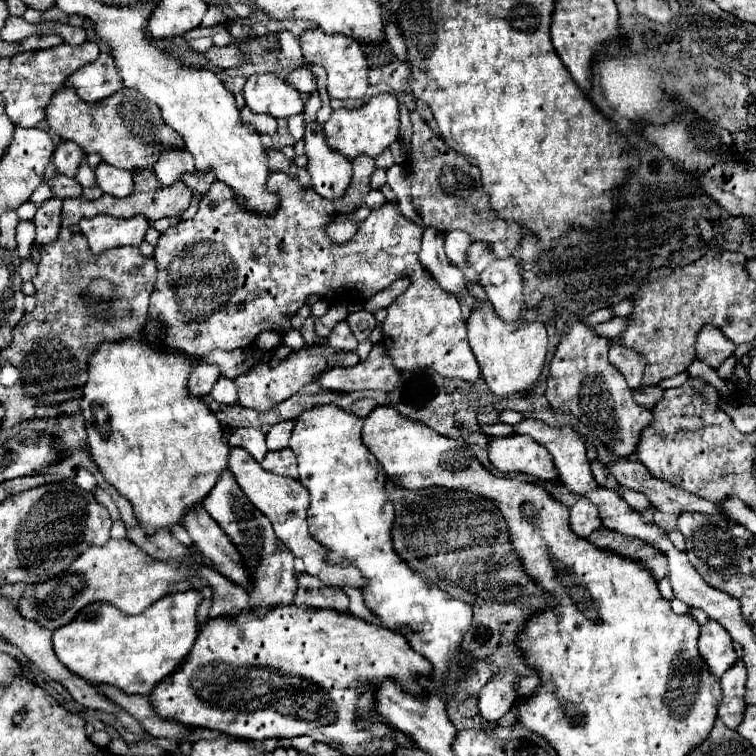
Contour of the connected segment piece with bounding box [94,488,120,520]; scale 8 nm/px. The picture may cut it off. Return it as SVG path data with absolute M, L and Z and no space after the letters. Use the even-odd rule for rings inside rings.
M96 490L94 492L94 496L96 496L96 500L110 512L110 516L112 516L112 520L120 520L120 514L118 514L118 508L114 506L114 502L112 502L112 498L110 498L110 494L106 492L106 490Z

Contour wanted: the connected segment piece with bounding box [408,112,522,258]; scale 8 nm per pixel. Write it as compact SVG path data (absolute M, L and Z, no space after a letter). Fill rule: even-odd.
M418 112L410 114L412 120L412 158L408 162L410 168L410 184L412 184L412 204L414 208L420 208L424 226L436 228L440 232L452 232L452 230L464 230L470 234L472 242L484 242L488 244L498 258L510 258L520 240L522 240L522 228L518 224L506 222L498 216L498 212L492 210L488 194L482 188L482 180L478 170L462 158L456 150L450 150L442 138L438 138L430 126L422 120Z

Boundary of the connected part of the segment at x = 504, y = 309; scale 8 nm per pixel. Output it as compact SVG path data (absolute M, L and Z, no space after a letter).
M514 258L494 260L480 274L480 286L488 292L494 312L504 322L520 320L524 310L524 296L522 296L524 282L522 282L520 266Z

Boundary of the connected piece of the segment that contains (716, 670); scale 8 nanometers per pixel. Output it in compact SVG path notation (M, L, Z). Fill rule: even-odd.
M708 620L708 624L702 626L698 648L700 648L700 656L708 664L708 670L716 678L722 678L722 674L730 670L734 662L738 662L738 654L732 646L730 634L714 620Z

